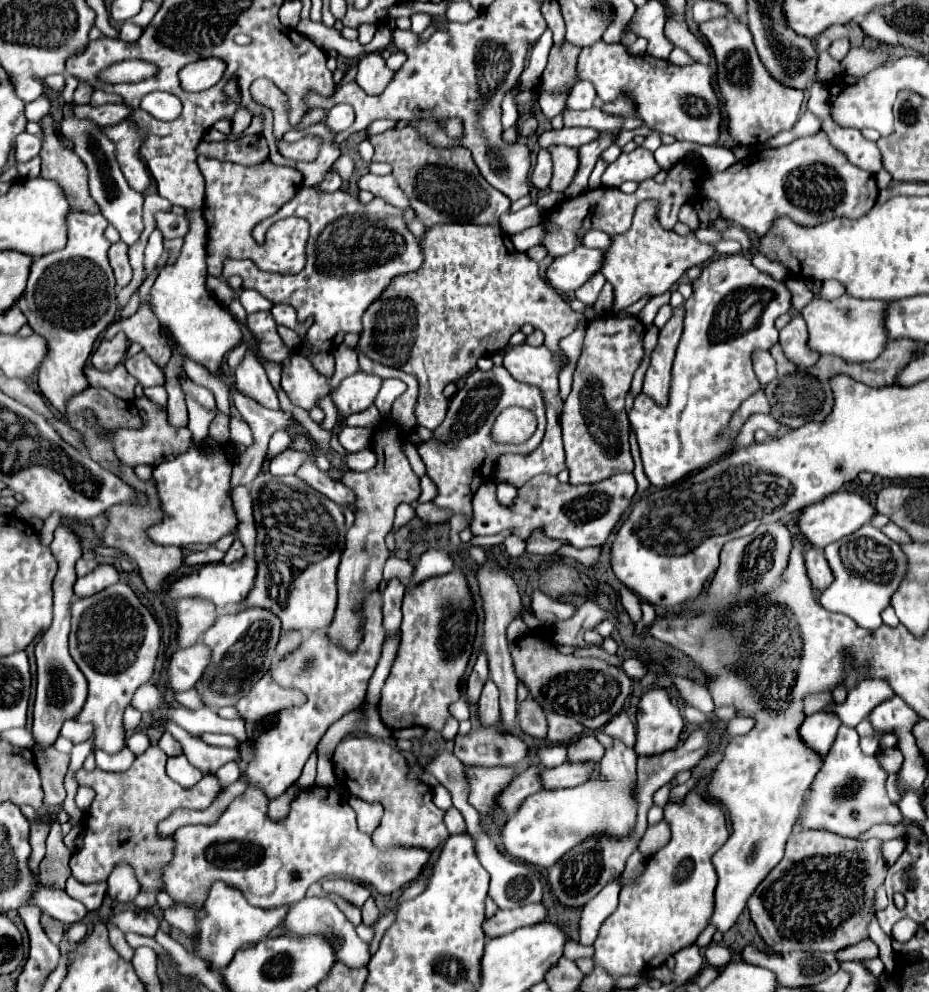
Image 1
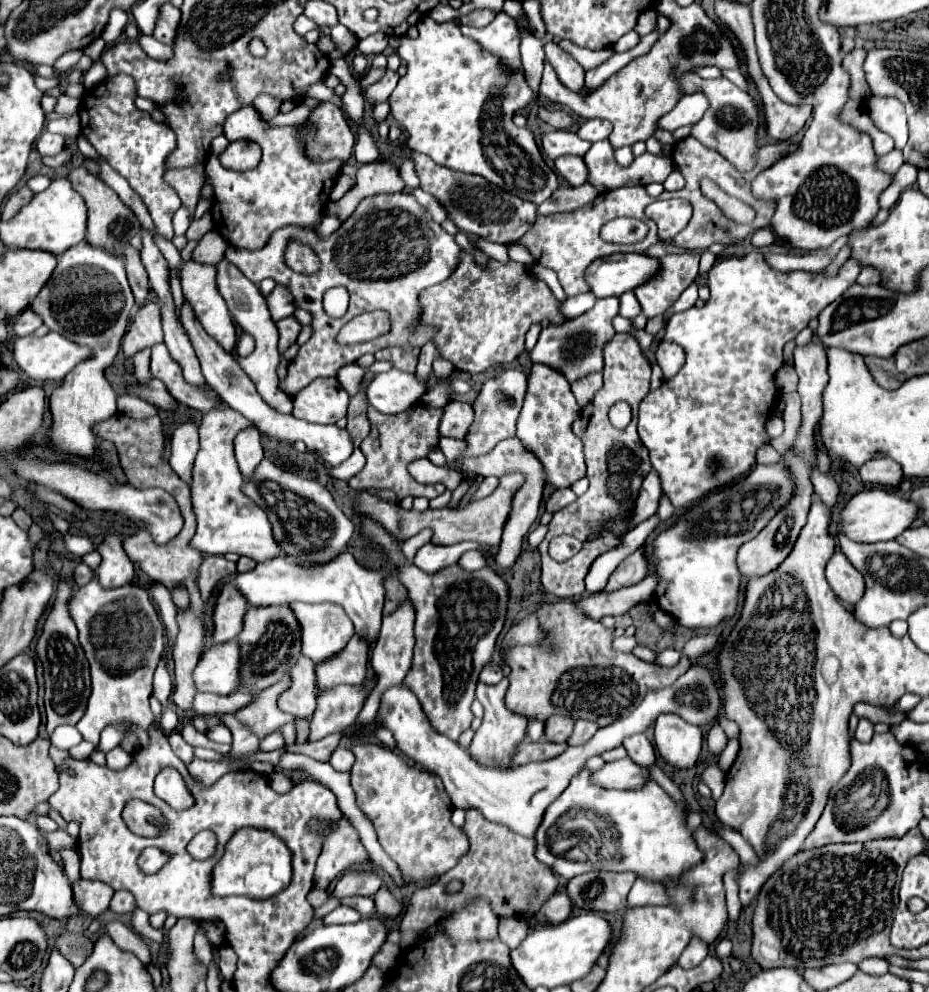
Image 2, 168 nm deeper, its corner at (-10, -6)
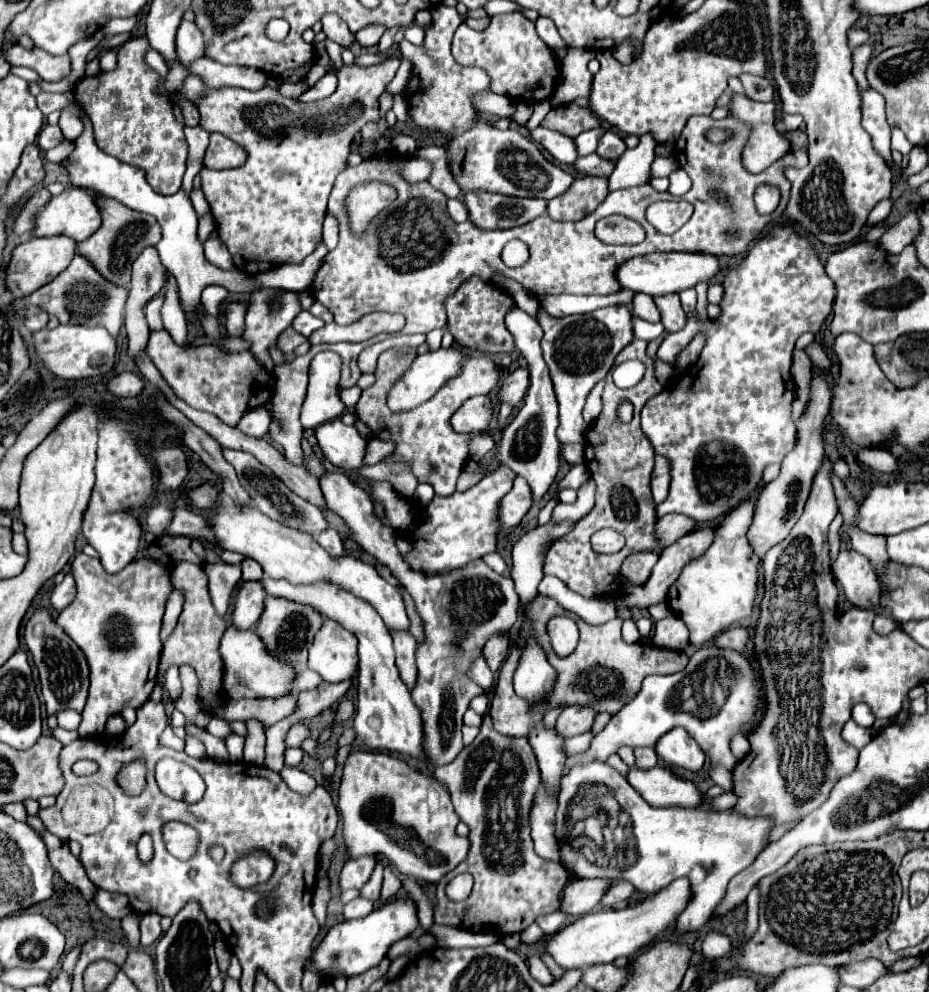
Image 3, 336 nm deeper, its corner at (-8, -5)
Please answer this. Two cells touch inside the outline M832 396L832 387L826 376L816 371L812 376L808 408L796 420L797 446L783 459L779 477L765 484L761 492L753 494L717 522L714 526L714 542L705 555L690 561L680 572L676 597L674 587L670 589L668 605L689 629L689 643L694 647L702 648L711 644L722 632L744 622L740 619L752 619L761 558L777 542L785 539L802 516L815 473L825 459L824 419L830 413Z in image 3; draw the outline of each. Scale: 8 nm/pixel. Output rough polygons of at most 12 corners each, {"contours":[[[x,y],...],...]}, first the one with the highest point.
{"contours":[[[812,376],[797,446],[765,484],[748,529],[760,558],[802,516],[825,459],[832,387]],[[759,494],[714,526],[668,605],[696,648],[752,619]]]}

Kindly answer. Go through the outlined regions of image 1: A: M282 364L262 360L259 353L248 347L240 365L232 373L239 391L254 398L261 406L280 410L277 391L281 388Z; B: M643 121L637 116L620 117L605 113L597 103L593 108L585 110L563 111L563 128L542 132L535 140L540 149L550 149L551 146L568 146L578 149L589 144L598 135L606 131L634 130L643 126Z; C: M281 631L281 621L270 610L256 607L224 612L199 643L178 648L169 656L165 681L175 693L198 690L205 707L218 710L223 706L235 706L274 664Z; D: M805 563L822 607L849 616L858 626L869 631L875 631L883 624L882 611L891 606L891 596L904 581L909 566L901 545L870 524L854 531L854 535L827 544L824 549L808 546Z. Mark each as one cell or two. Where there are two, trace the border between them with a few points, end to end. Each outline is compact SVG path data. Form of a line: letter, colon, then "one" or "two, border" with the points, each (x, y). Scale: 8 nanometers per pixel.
A: two, border (262, 360), (261, 364), (265, 370), (265, 375), (269, 383), (277, 390)
B: two, border (563, 127), (592, 127), (599, 134)
C: two, border (199, 642), (209, 648), (210, 658), (201, 677), (194, 686), (195, 688)
D: two, border (823, 549), (823, 556), (833, 574), (833, 580), (829, 586), (818, 594)

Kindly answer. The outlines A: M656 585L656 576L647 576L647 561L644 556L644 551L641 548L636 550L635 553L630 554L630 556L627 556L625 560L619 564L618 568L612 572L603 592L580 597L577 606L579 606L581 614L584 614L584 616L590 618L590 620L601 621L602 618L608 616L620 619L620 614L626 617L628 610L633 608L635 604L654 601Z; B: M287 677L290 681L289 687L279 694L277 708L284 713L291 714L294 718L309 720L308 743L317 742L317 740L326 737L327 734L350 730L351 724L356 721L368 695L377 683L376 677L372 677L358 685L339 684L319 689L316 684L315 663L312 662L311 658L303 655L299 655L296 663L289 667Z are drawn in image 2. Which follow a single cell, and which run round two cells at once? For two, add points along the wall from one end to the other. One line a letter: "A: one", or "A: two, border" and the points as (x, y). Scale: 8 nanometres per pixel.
A: two, border (646, 574), (641, 580), (631, 585), (620, 587), (610, 593), (603, 591)
B: two, border (316, 687), (314, 689), (315, 707), (310, 719)

